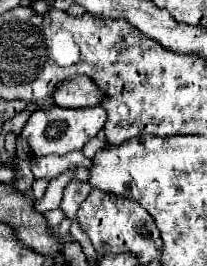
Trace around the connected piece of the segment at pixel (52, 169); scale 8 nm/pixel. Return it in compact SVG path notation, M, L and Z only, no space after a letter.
M72 152L66 156L46 156L46 158L32 158L30 162L32 172L36 178L54 178L66 172L72 166L92 167L92 160L84 158L82 152Z

